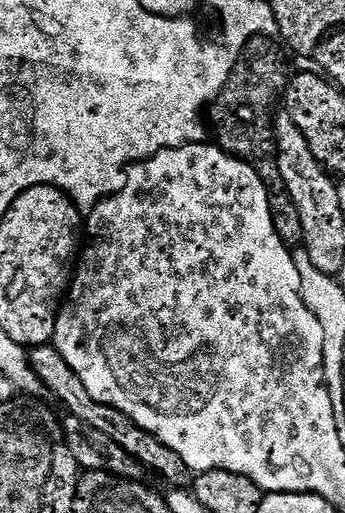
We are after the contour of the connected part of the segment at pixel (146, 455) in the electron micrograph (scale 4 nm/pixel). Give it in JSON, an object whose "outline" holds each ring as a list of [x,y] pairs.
{"outline":[[[54,344],[34,346],[29,353],[29,364],[31,370],[41,379],[44,390],[48,394],[51,392],[67,408],[65,410],[68,414],[84,420],[90,427],[95,427],[102,434],[109,435],[109,439],[120,444],[144,470],[147,468],[152,469],[155,473],[160,473],[168,481],[168,486],[176,489],[188,488],[189,470],[185,459],[181,459],[181,455],[177,455],[177,451],[169,451],[169,447],[165,447],[165,443],[161,443],[156,437],[149,435],[149,431],[137,427],[137,423],[133,423],[133,419],[129,419],[129,415],[125,415],[105,403],[97,403],[97,399],[93,399],[89,395],[89,391],[85,391],[85,383],[81,383],[81,379],[77,379],[77,371],[73,371],[73,367],[69,367],[69,363],[65,363],[65,359],[55,350]]]}

